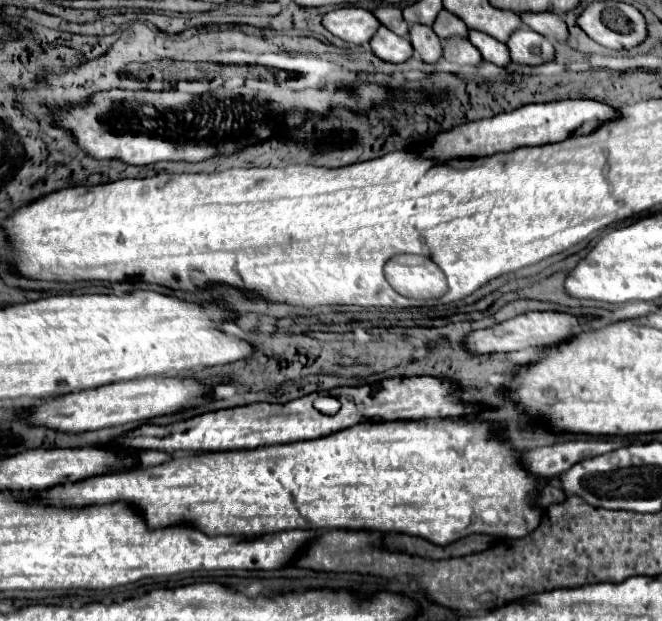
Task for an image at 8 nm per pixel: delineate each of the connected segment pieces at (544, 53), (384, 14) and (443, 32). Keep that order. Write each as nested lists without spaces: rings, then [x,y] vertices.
[[[529,28],[517,30],[517,34],[509,38],[507,48],[511,50],[511,58],[517,64],[537,66],[537,64],[551,62],[555,58],[553,44],[545,36],[531,32]]]
[[[385,6],[385,8],[377,8],[373,14],[379,18],[379,22],[383,26],[387,26],[389,30],[393,30],[397,36],[409,40],[409,24],[403,20],[403,14],[401,14],[399,8]]]
[[[441,10],[439,18],[435,20],[435,26],[433,26],[435,34],[441,38],[441,40],[447,40],[447,38],[453,38],[453,36],[459,36],[459,38],[469,38],[469,28],[465,26],[463,20],[455,18],[451,12],[447,10]]]

